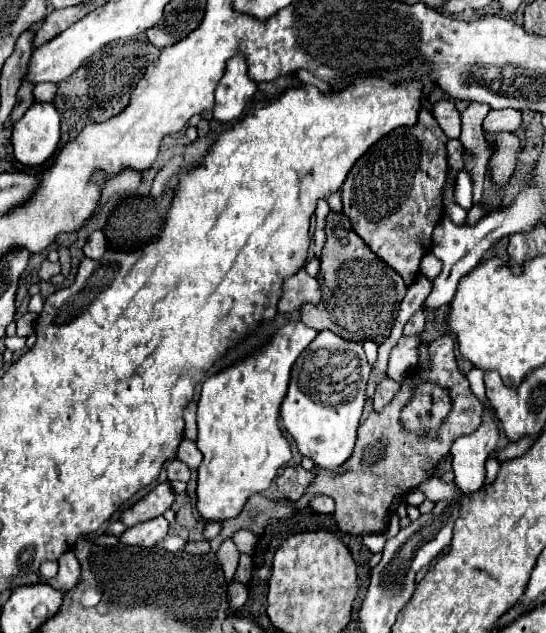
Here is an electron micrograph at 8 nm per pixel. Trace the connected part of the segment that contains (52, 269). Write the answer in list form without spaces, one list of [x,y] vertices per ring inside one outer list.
[[[44,260],[40,270],[38,270],[38,276],[40,280],[50,280],[52,276],[60,274],[60,262],[50,262],[50,260]]]

